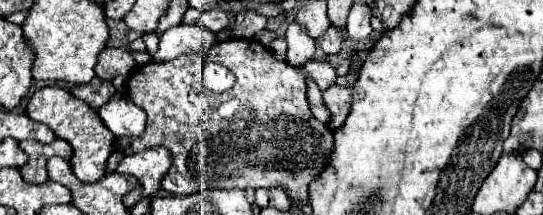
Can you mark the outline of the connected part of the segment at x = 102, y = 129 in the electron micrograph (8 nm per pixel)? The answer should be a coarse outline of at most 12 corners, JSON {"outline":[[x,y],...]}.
{"outline":[[63,87],[35,91],[27,115],[73,147],[83,183],[107,175],[115,135]]}

